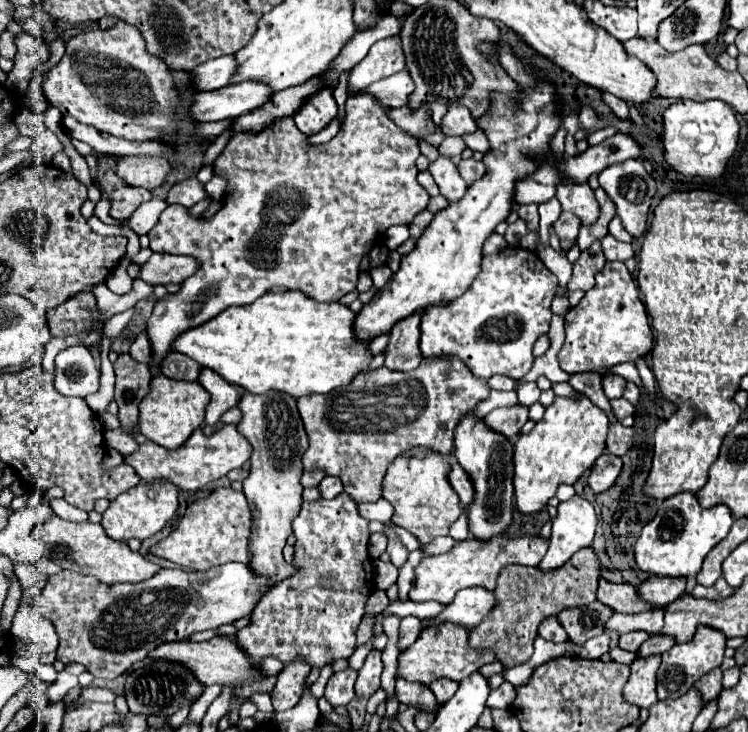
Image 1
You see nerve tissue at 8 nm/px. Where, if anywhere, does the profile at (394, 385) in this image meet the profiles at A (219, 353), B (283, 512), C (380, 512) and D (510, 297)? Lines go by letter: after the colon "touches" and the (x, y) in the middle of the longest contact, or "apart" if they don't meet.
A: touches (332, 389)
B: touches (305, 433)
C: touches (370, 502)
D: touches (459, 359)

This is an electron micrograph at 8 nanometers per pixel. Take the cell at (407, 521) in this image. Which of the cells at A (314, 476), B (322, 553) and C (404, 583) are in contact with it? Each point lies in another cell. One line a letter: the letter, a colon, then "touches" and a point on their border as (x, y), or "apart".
A: apart
B: apart
C: apart

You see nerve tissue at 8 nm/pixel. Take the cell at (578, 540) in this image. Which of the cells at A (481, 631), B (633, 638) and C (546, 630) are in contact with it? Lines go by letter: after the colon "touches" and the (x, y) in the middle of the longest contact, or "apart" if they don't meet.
A: touches (564, 563)
B: apart
C: apart

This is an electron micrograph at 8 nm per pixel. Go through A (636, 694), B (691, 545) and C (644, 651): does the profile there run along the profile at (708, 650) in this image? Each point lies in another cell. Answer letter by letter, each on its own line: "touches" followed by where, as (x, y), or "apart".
A: touches (656, 678)
B: apart
C: touches (668, 649)

